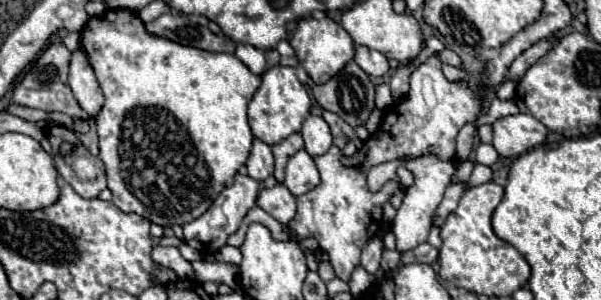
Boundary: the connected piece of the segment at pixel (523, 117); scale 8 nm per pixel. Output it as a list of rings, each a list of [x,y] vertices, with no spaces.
[[[526,113],[496,119],[492,123],[492,131],[492,145],[502,157],[518,157],[530,151],[530,147],[544,143],[548,135],[548,129],[538,119]]]

